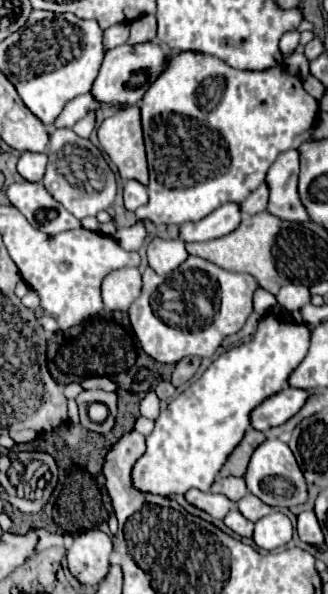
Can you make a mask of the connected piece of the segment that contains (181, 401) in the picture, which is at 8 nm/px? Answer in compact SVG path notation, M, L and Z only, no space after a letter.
M264 315L254 339L250 343L242 343L240 347L234 347L226 353L222 353L204 373L198 381L194 381L186 391L182 391L168 407L160 413L156 419L154 431L146 437L146 451L136 461L132 469L132 485L134 489L140 489L142 493L152 495L174 495L174 493L186 493L188 489L200 489L208 491L214 477L218 475L220 467L232 453L232 449L242 441L246 429L250 427L250 411L260 405L266 397L278 393L282 385L286 383L288 375L294 371L294 367L300 365L300 361L306 357L310 343L310 329L300 323L284 321L278 315Z

